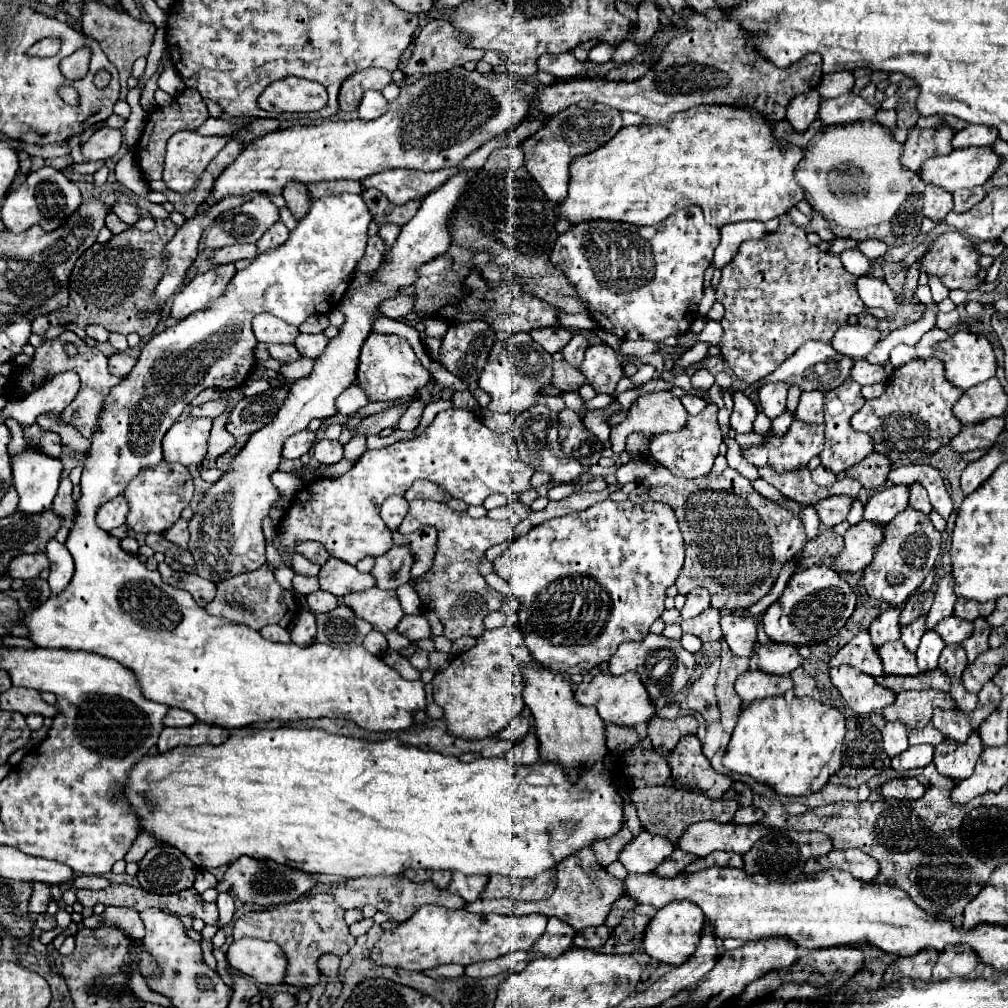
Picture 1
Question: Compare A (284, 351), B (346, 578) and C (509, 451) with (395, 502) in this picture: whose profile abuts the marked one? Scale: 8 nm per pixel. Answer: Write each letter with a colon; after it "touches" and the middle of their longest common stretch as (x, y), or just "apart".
A: apart
B: apart
C: touches (380, 507)

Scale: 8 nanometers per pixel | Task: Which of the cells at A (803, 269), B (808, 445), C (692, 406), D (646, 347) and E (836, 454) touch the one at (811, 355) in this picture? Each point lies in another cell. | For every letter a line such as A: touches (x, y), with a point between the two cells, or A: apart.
A: touches (793, 353)
B: apart
C: apart
D: apart
E: touches (837, 386)

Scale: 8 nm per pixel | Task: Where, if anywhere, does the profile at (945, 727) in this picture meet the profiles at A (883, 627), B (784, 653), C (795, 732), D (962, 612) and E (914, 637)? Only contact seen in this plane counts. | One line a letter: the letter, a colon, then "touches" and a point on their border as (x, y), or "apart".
A: apart
B: apart
C: apart
D: apart
E: apart

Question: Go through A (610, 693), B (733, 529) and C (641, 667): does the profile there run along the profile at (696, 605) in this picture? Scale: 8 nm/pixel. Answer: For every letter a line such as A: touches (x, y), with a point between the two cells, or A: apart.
A: apart
B: touches (707, 591)
C: apart

